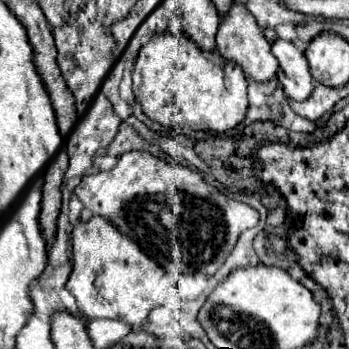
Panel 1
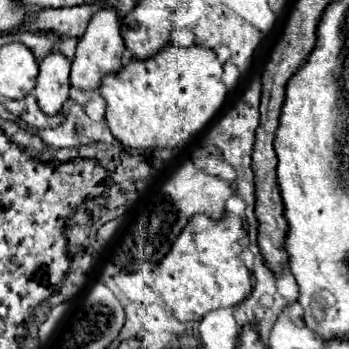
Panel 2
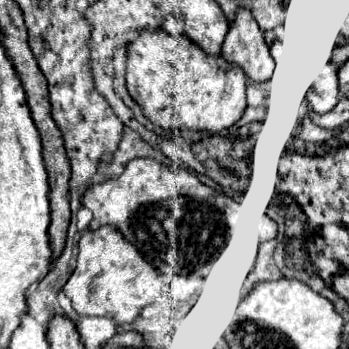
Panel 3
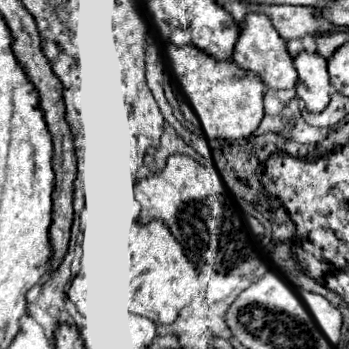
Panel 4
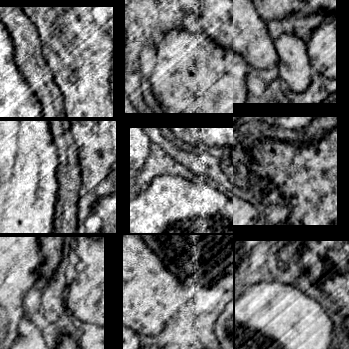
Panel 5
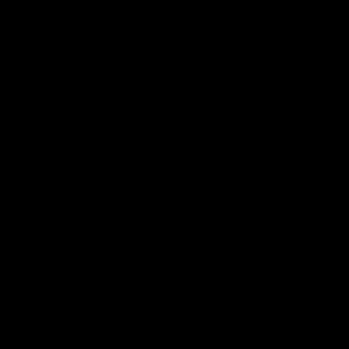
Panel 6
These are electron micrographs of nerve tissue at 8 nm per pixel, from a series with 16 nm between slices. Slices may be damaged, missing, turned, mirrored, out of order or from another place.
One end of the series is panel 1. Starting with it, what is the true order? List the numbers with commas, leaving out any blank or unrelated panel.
1, 3, 4, 5, 2

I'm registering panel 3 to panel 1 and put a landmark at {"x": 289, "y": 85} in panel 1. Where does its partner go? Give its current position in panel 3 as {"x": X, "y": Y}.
{"x": 314, "y": 100}

